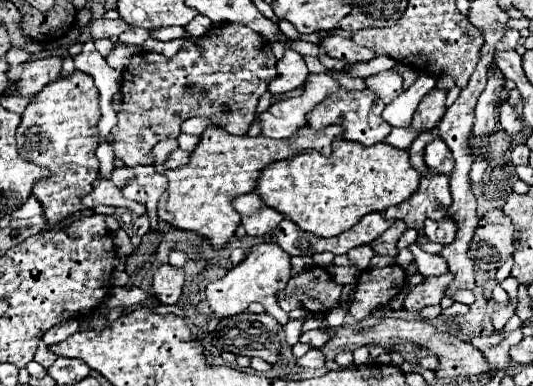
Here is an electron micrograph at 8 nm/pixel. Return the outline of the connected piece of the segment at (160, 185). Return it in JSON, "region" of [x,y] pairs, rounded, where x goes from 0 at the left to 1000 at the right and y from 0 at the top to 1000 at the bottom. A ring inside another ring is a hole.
{"region":[[[259,427],[248,438],[255,448],[255,464],[248,464],[229,490],[229,500],[236,516],[251,516],[274,531],[278,562],[285,573],[285,598],[293,598],[296,593],[296,521],[304,500],[315,490],[315,469],[308,453],[289,443],[289,427]]]}

